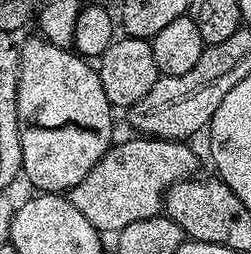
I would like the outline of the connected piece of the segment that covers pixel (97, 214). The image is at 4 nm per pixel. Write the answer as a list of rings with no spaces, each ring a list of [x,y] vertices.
[[[154,138],[135,139],[139,140],[123,140],[120,144],[119,141],[112,143],[97,162],[97,166],[93,166],[93,170],[89,170],[89,174],[85,174],[85,178],[81,178],[81,182],[77,182],[77,186],[73,186],[70,190],[71,204],[77,206],[77,210],[85,214],[89,226],[93,226],[101,234],[107,234],[107,232],[118,234],[121,230],[125,230],[125,226],[129,226],[129,222],[141,222],[141,218],[153,218],[160,215],[165,208],[168,190],[177,182],[190,180],[198,173],[195,171],[199,168],[199,156],[190,148],[190,143]]]

